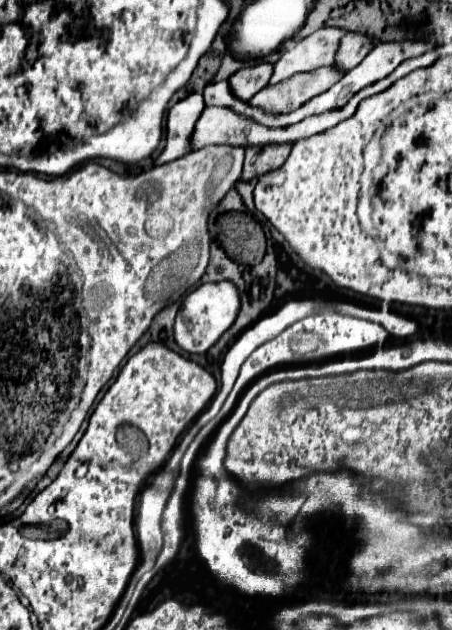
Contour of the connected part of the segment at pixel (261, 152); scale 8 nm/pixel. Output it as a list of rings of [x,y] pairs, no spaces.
[[[270,143],[270,147],[268,145],[266,147],[246,147],[242,179],[248,181],[266,171],[278,169],[286,161],[290,149],[292,149],[290,143]]]

